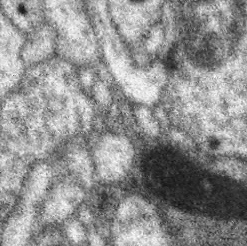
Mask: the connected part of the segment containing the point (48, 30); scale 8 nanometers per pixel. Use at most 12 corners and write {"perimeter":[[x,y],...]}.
{"perimeter":[[41,23],[20,50],[25,68],[55,54],[55,31]]}

